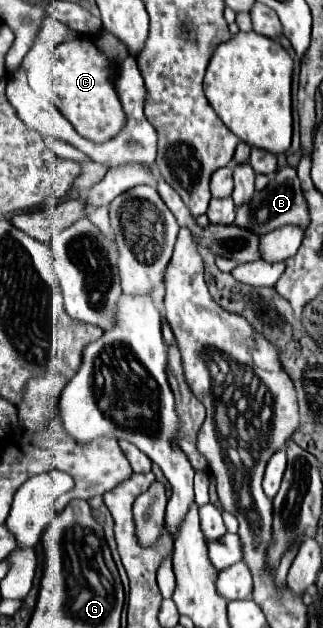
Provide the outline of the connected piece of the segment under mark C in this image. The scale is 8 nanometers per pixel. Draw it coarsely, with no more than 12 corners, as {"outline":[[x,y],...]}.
{"outline":[[87,36],[33,42],[33,93],[79,136],[107,142],[125,114],[115,68]]}

